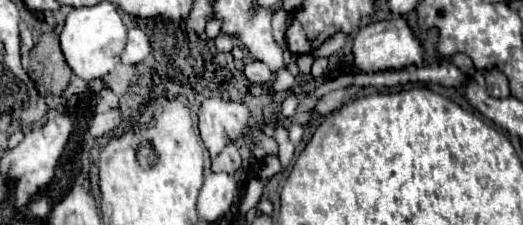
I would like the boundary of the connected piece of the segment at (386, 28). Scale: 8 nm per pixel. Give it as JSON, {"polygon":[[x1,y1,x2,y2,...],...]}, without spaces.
{"polygon":[[403,18,383,20,383,22,367,24,357,32,353,40,353,58,355,58,355,66,367,74,401,70,405,66,411,66,423,60,423,46,419,44,417,38,413,38,413,32]]}

